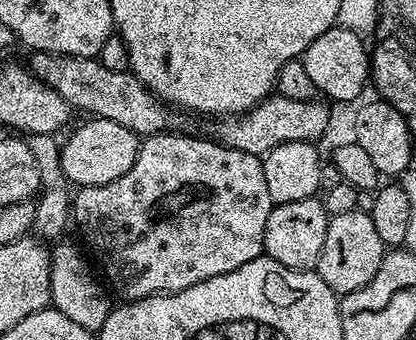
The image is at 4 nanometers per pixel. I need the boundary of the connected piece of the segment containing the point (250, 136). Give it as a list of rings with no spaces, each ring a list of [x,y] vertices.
[[[273,93],[257,104],[255,109],[235,118],[220,120],[216,126],[215,141],[230,149],[263,156],[278,148],[280,142],[310,142],[319,143],[320,139],[329,133],[328,110],[320,100],[309,100],[300,97],[290,100],[286,96]]]

